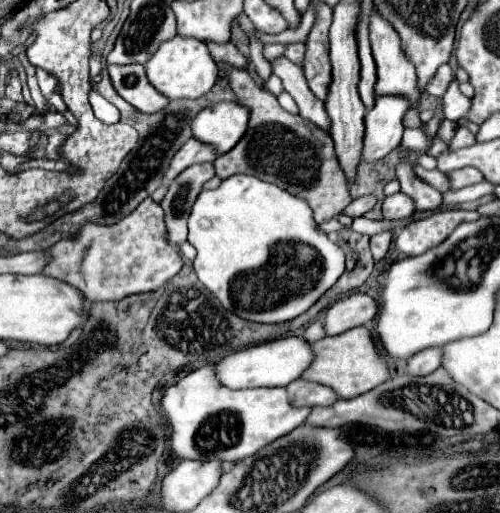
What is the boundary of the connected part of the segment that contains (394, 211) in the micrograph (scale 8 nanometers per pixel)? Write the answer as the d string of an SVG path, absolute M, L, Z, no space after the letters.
M395 193L385 197L383 201L383 217L385 219L403 219L415 213L415 203L405 193Z

